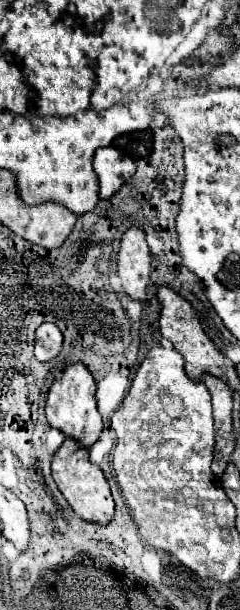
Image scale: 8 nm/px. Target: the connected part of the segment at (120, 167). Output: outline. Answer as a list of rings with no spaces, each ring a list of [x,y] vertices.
[[[101,147],[93,157],[93,169],[99,179],[99,197],[109,199],[135,173],[135,163],[121,149]]]

